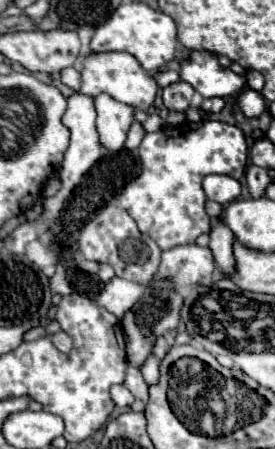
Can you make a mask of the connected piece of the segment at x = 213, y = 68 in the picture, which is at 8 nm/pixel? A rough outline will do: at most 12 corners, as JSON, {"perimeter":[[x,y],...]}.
{"perimeter":[[190,52],[180,76],[204,98],[238,96],[246,76]]}

